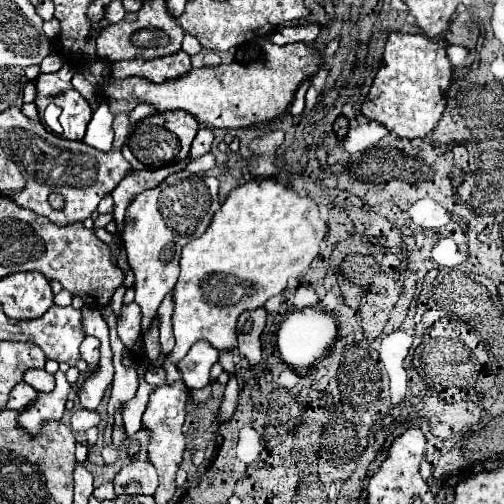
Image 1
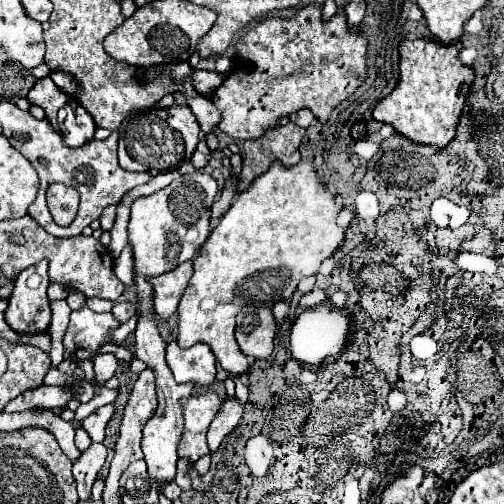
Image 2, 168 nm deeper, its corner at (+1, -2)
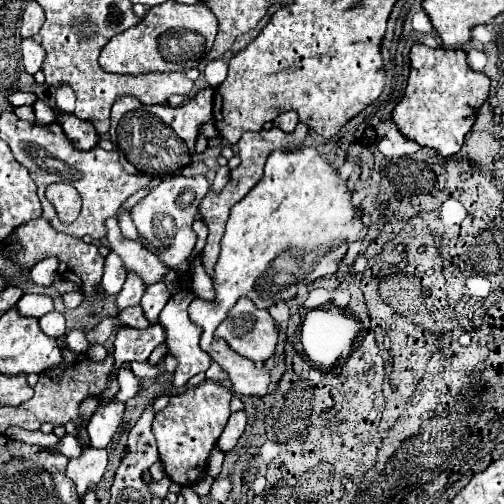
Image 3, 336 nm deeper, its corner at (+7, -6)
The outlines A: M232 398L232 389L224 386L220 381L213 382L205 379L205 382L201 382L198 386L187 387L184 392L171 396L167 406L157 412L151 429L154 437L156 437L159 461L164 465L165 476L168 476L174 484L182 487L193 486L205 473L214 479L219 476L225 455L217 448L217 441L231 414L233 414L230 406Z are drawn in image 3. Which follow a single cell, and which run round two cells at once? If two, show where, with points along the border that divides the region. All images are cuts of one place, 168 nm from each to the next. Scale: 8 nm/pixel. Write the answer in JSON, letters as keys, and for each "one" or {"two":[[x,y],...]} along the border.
{"A":{"two":[[216,447],[207,457],[205,472]]}}

